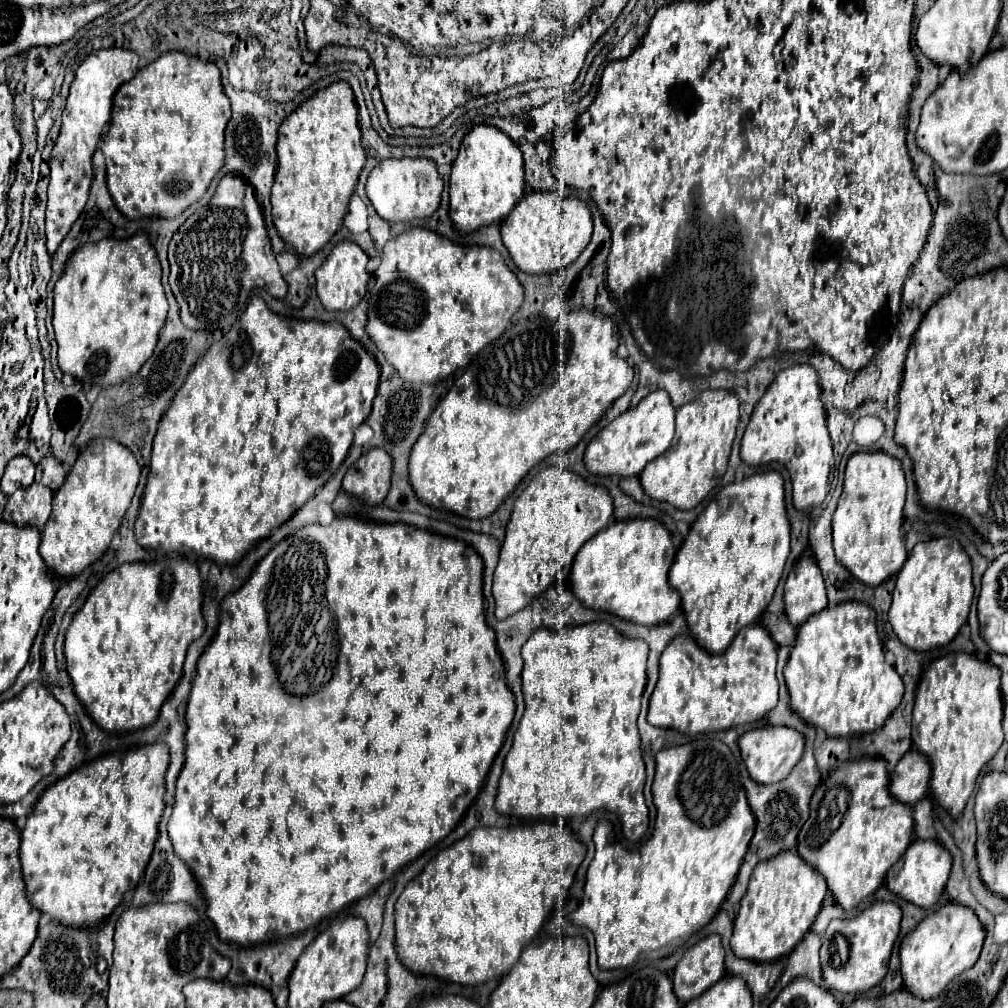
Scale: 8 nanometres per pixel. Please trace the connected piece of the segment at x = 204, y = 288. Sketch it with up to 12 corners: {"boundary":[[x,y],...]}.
{"boundary":[[223,176],[169,242],[193,330],[229,328],[287,284],[253,188]]}

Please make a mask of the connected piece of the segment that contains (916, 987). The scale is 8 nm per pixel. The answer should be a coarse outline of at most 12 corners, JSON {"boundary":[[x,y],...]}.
{"boundary":[[947,902],[901,942],[905,988],[939,996],[977,962],[985,928]]}

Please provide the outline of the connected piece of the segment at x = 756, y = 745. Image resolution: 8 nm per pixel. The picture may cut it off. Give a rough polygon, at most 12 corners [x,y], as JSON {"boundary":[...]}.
{"boundary":[[787,726],[739,738],[751,780],[775,784],[801,760],[805,738]]}

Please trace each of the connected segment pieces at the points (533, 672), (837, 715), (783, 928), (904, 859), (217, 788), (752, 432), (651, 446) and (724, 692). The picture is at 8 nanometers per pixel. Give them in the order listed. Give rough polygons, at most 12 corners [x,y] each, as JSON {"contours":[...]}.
{"contours":[[[607,622],[523,644],[495,808],[649,828],[647,644]],[[875,612],[813,614],[789,708],[829,738],[879,730],[903,696]],[[795,850],[757,864],[735,956],[773,962],[811,930],[825,878]],[[913,840],[885,886],[921,908],[941,898],[951,854]],[[281,540],[221,604],[169,836],[219,938],[443,840],[515,716],[483,560]],[[781,370],[741,440],[779,462],[793,506],[821,506],[833,448],[817,372]],[[655,390],[585,450],[601,476],[639,476],[675,434],[675,408]],[[761,624],[723,654],[677,636],[647,722],[697,736],[777,704],[777,644]]]}

